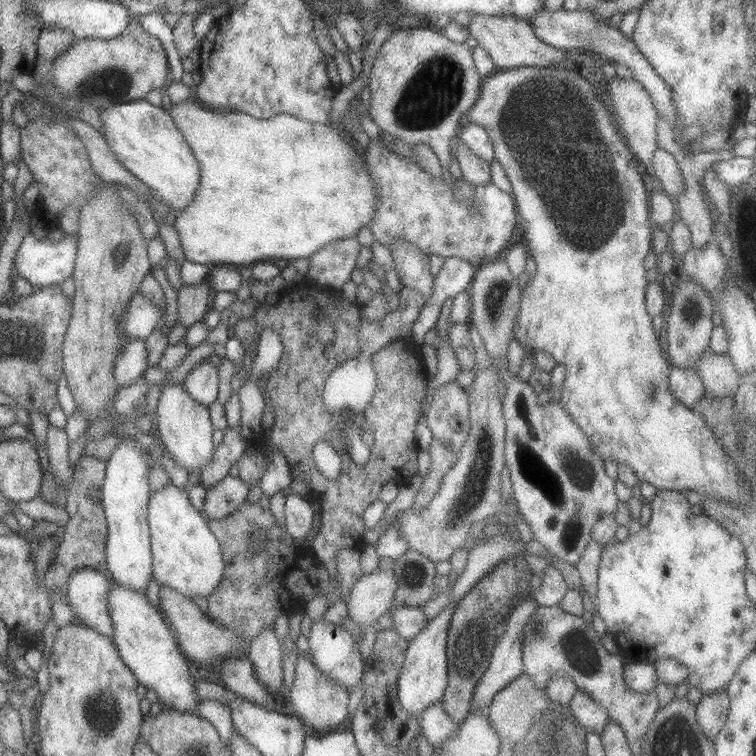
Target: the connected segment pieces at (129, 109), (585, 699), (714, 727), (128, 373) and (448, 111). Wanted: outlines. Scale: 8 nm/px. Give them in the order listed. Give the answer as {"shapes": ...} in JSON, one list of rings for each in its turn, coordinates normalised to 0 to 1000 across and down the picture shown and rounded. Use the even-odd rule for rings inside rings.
{"shapes":[[[[190,131],[136,140],[128,144],[128,149],[136,171],[134,180],[142,187],[157,217],[204,251],[210,265],[226,276],[228,283],[247,275],[261,251],[263,216],[258,213],[247,187],[231,168],[226,149]]],[[[763,913],[751,929],[753,944],[763,954],[771,966],[794,971],[798,960],[807,952],[800,938],[795,937],[782,922]]],[[[956,910],[944,917],[933,917],[918,933],[918,948],[922,960],[939,979],[956,960],[963,943],[963,921]]],[[[184,451],[177,459],[153,468],[152,480],[149,480],[149,505],[155,513],[168,511],[181,503],[196,485],[192,472],[190,451]]],[[[570,34],[520,40],[497,66],[488,110],[484,112],[488,120],[488,140],[484,146],[491,160],[501,168],[501,175],[530,184],[533,190],[548,196],[566,194],[575,202],[582,222],[589,228],[598,205],[597,183],[602,180],[604,167],[611,165],[615,147],[631,132],[639,104],[627,90],[623,67],[615,56],[597,56],[583,41]]]]}

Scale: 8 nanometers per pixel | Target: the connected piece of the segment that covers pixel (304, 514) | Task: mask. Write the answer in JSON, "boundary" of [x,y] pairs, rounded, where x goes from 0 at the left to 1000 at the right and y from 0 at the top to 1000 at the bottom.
{"boundary":[[[380,649],[374,672],[380,706],[390,714],[401,713],[413,693],[414,675],[409,668],[407,657]]]}

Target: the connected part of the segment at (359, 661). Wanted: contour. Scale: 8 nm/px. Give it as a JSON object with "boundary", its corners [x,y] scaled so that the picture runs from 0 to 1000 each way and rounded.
{"boundary":[[[425,816],[422,820],[411,824],[407,854],[411,876],[419,882],[419,886],[442,899],[448,907],[464,913],[472,902],[476,902],[481,888],[481,873],[471,860],[468,844],[456,829],[430,821]]]}

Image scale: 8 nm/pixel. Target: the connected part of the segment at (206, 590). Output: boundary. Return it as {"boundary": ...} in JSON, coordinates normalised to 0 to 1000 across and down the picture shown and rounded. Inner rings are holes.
{"boundary":[[[226,639],[197,652],[194,665],[196,706],[202,765],[209,775],[226,778],[233,784],[250,790],[274,787],[290,774],[295,763],[292,728],[275,697],[275,685],[249,661],[242,647]]]}

